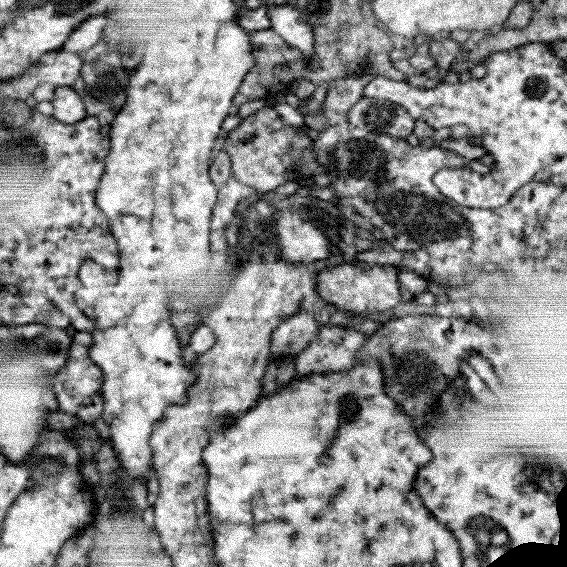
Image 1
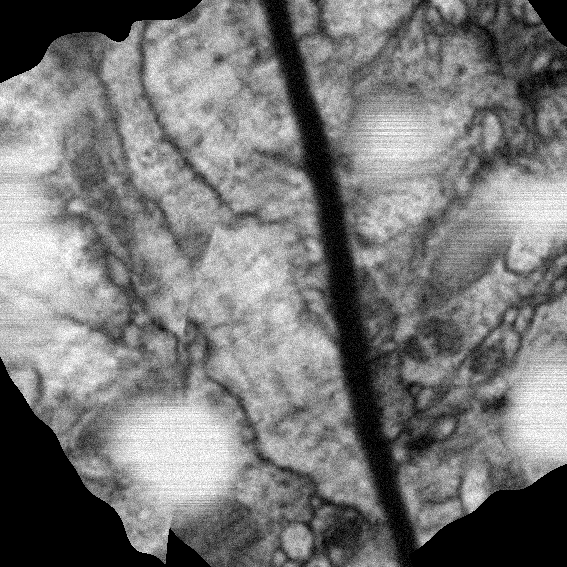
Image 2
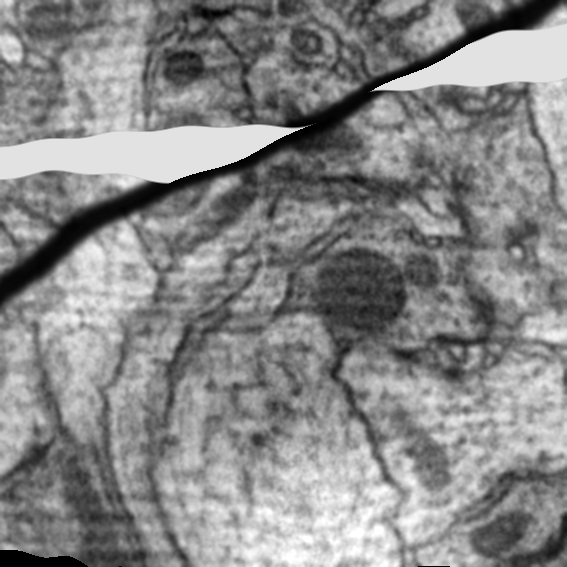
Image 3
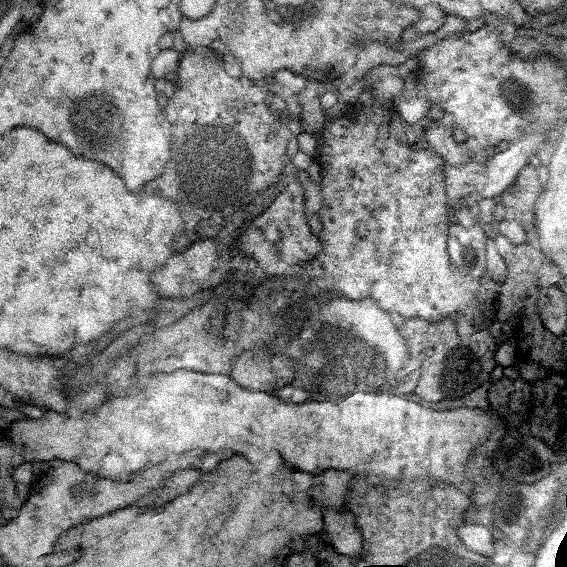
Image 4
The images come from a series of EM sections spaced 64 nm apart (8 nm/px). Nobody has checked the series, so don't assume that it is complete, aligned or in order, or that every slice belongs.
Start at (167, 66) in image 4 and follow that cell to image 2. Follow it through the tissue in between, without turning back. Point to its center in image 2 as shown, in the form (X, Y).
(451, 7)

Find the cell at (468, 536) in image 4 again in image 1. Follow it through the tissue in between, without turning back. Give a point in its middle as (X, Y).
(68, 108)

